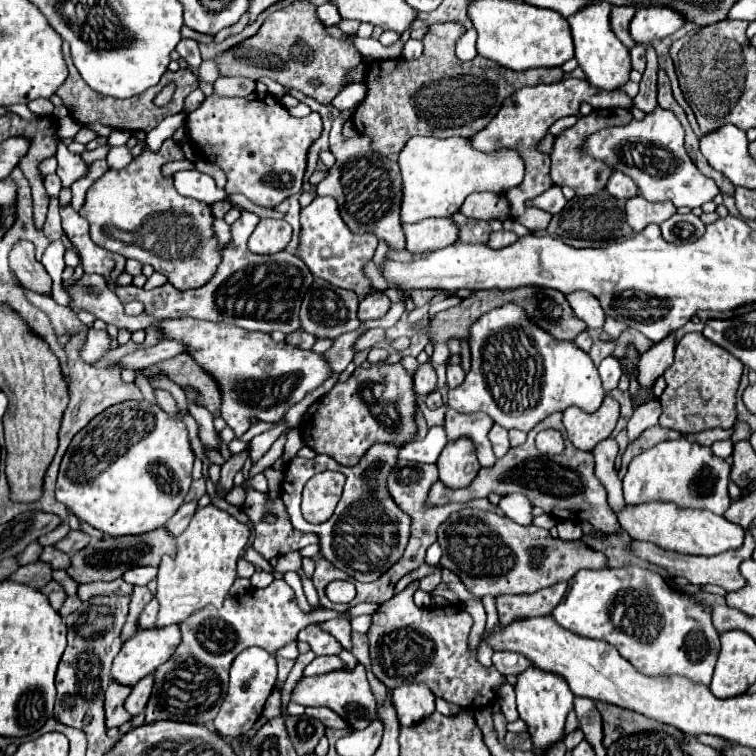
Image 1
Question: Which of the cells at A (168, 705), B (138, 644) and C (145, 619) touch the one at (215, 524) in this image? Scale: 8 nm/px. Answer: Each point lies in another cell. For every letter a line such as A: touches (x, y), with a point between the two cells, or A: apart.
A: touches (203, 608)
B: touches (165, 626)
C: touches (157, 611)

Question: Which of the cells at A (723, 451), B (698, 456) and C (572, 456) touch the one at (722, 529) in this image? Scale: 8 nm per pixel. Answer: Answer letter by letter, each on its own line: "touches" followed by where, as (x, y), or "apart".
A: apart
B: touches (677, 505)
C: touches (615, 520)

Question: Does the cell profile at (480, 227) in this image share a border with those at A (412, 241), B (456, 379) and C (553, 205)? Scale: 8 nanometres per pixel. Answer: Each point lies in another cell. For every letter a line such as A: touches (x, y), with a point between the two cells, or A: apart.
A: touches (457, 226)
B: apart
C: apart

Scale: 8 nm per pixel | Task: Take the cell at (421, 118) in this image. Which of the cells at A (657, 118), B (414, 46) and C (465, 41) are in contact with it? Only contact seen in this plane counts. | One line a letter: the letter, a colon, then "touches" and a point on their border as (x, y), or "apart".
A: apart
B: touches (416, 57)
C: touches (455, 52)

